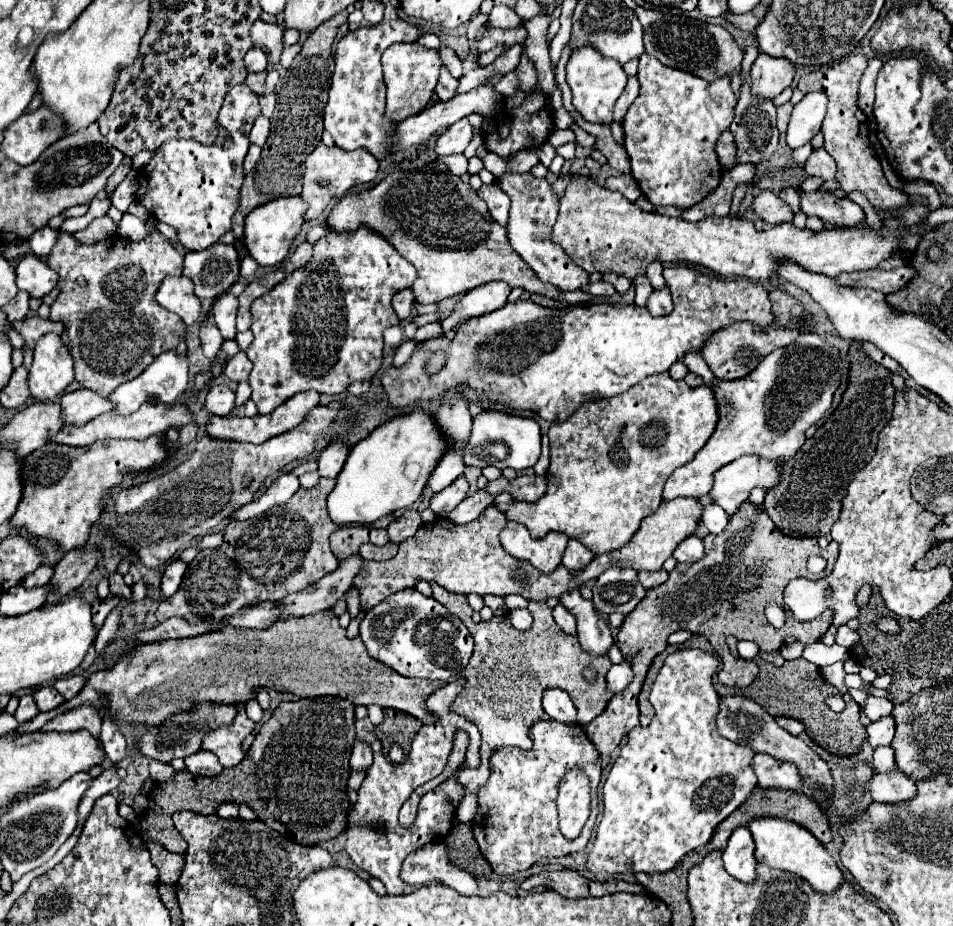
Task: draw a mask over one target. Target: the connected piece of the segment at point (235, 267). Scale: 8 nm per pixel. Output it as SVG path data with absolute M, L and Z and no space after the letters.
M214 242L202 252L184 256L184 274L194 282L198 298L216 298L240 278L240 258L234 244Z

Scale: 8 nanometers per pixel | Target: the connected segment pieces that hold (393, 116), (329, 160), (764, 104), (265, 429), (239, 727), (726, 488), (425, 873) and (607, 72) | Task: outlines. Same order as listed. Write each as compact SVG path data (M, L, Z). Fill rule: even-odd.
M418 42L392 44L382 56L382 66L384 66L384 82L388 88L386 116L390 120L404 120L408 116L422 112L430 104L442 66L438 50L430 50Z
M318 144L316 150L306 158L306 170L304 170L304 188L302 188L302 198L308 202L308 212L304 214L306 220L320 218L330 200L340 200L352 186L356 184L368 184L376 178L378 172L378 160L370 156L366 150L352 150L346 152L338 146L324 146Z
M750 78L740 86L740 98L736 104L736 116L730 126L730 132L736 138L738 146L738 164L748 164L748 162L766 162L774 150L778 148L778 128L776 128L776 106L774 100L770 98L760 98L750 92Z
M306 390L306 392L300 392L300 394L294 394L294 398L288 398L282 406L278 406L276 410L272 410L270 414L264 414L264 416L254 416L254 418L246 418L246 416L224 416L224 418L218 418L218 416L212 416L210 422L206 424L206 434L210 438L226 438L226 440L236 440L236 442L252 442L252 444L262 444L282 432L288 432L292 428L296 428L304 416L308 414L308 410L312 410L314 406L318 406L318 398L320 394L314 392L314 390Z
M240 706L240 712L234 724L220 728L216 732L210 732L210 736L206 736L204 740L204 748L214 752L220 758L224 768L234 768L246 756L242 752L242 742L252 732L254 732L254 722L246 716L246 712L242 712L242 706Z
M742 456L714 474L716 478L710 494L718 506L722 506L726 514L732 516L748 500L754 486L760 486L764 492L768 492L780 484L780 466L780 460Z
M438 840L436 844L426 844L424 848L412 852L400 870L400 878L406 884L422 886L426 882L442 882L464 896L472 896L478 892L476 880L472 874L460 870L448 860L446 842Z
M582 46L576 52L572 52L568 66L566 66L566 80L572 88L572 102L576 110L588 120L588 122L600 122L600 124L610 124L612 122L612 108L616 100L620 98L622 90L626 88L626 72L622 64L614 58L602 56L596 48L592 46Z

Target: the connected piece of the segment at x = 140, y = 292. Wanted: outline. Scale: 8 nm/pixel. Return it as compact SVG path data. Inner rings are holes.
M62 232L46 264L60 276L62 288L58 300L52 304L50 318L56 322L64 322L64 338L68 338L66 344L74 356L76 380L84 388L94 390L102 396L114 392L120 384L140 376L154 362L156 356L170 348L176 348L180 338L184 336L186 326L182 324L182 320L162 308L154 298L162 278L166 278L168 274L182 274L182 254L172 248L160 232L148 234L142 242L128 242L120 236L114 236L92 246L82 246L70 234ZM78 278L84 278L84 284L78 284Z

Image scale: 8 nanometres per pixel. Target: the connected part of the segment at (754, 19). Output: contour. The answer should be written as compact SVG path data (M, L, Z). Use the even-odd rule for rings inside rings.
M760 2L752 12L746 14L734 14L734 12L726 12L726 20L730 24L734 24L736 28L744 30L744 32L754 32L754 28L758 26L758 20L762 20L762 16L766 14L766 6Z

